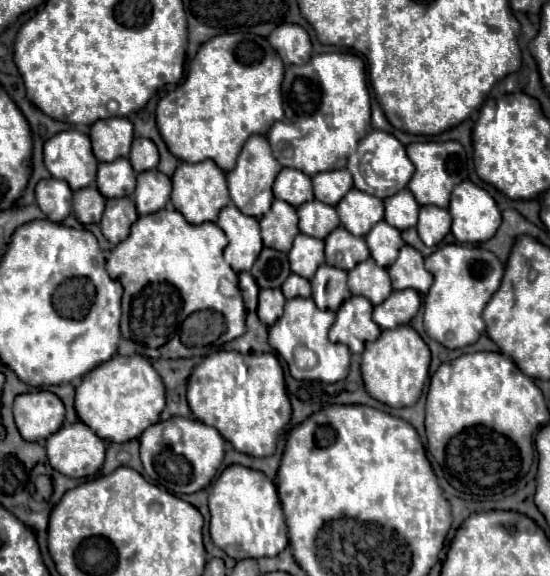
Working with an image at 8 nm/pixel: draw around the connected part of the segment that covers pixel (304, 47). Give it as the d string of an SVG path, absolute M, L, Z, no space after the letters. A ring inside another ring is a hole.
M284 23L278 29L274 29L274 33L270 33L268 41L270 45L274 45L284 65L304 65L306 61L310 61L312 43L306 29L302 29L300 25Z

